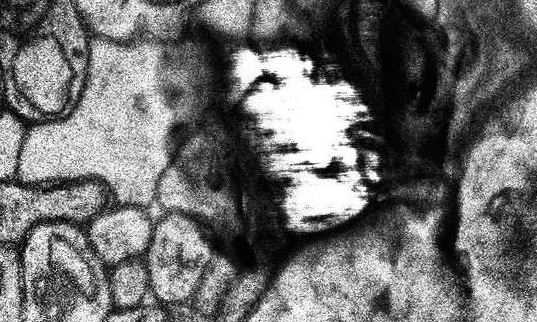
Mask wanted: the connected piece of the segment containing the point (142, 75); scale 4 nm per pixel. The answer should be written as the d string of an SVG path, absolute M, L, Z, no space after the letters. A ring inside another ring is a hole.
M92 37L87 48L87 79L83 85L81 96L78 97L73 107L63 115L36 121L39 123L31 124L26 129L19 153L16 179L30 186L38 186L92 178L107 187L108 195L118 205L150 207L157 196L157 184L161 184L161 176L165 176L165 168L169 168L171 163L173 143L176 141L176 137L171 135L171 126L175 126L175 122L171 122L171 98L167 98L167 94L163 94L163 90L159 90L159 82L163 82L163 78L159 78L159 58L155 58L155 62L151 62L151 40L118 42L108 38Z

